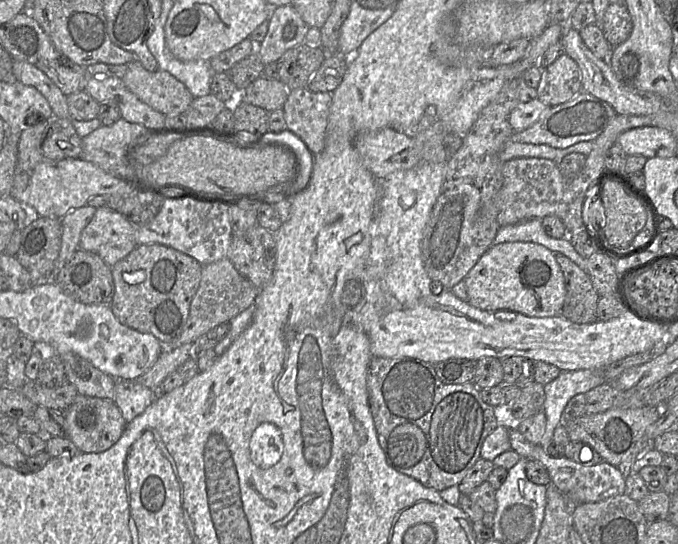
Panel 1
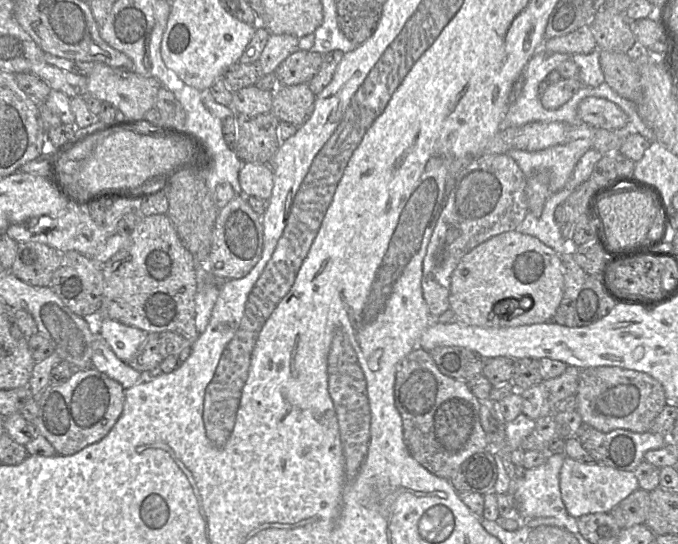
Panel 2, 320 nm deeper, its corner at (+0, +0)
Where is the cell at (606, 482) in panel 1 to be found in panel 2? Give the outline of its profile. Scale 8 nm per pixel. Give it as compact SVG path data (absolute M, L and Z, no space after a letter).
M565 457L559 486L567 514L573 518L595 513L610 513L621 501L639 489L634 472L619 471L605 465L588 465Z

